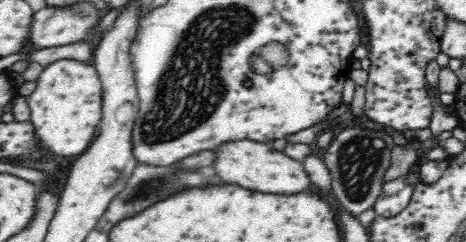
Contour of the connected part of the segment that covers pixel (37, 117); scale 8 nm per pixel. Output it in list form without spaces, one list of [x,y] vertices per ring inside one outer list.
[[[59,59],[42,71],[36,91],[28,97],[28,105],[32,109],[36,135],[48,152],[68,158],[80,155],[95,138],[94,127],[98,127],[102,115],[102,85],[98,73],[92,65],[75,59]]]

